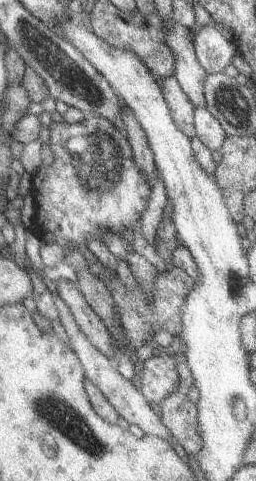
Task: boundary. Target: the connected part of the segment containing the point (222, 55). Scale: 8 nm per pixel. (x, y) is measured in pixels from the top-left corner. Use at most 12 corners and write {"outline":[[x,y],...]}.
{"outline":[[213,21],[194,34],[197,62],[207,74],[223,73],[236,46]]}

